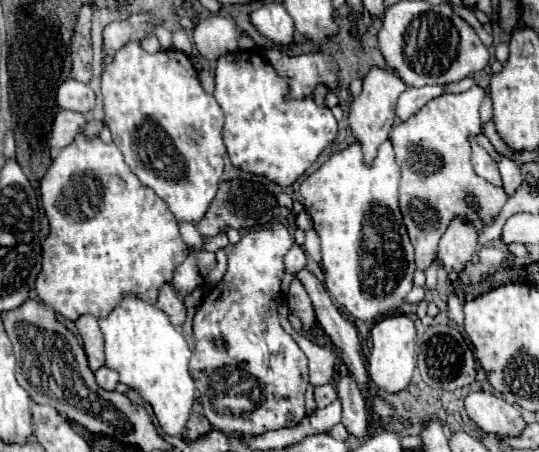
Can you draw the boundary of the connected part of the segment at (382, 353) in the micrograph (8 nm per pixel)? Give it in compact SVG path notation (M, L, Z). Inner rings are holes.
M385 316L371 328L371 356L367 358L369 376L377 388L387 392L401 392L409 386L409 380L415 370L415 324L411 318Z

